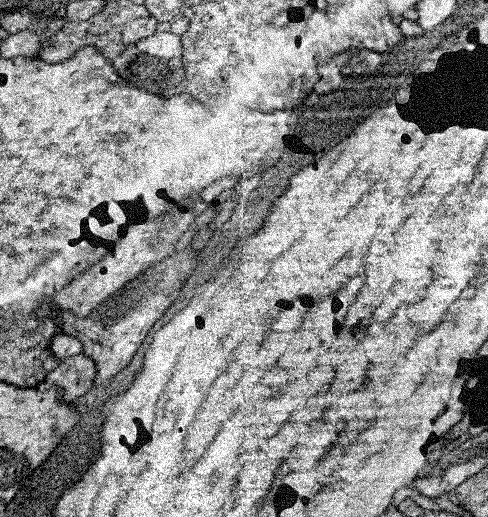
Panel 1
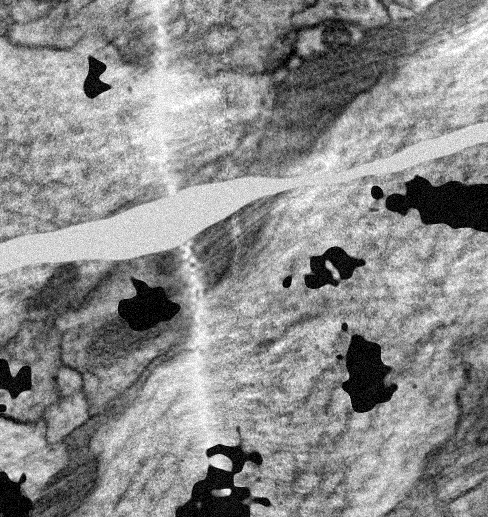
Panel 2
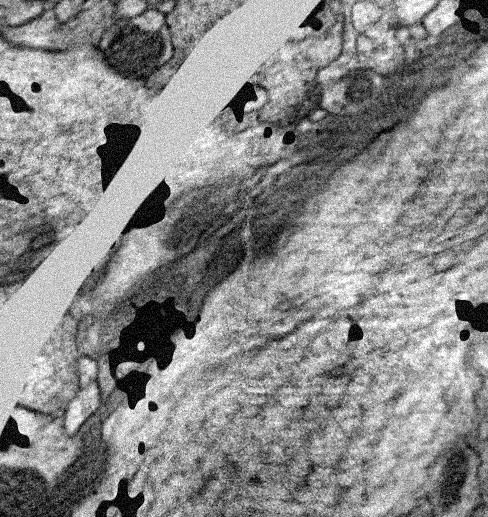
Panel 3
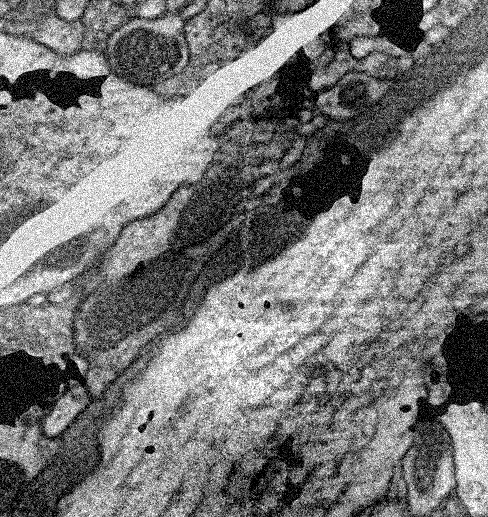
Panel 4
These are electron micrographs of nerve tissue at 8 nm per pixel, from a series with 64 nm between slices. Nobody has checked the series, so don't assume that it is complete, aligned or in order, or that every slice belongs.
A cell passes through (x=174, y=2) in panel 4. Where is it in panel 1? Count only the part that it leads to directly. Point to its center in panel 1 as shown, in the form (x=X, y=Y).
(x=163, y=8)

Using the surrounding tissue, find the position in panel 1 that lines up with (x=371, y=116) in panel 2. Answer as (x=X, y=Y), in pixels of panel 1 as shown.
(x=384, y=133)

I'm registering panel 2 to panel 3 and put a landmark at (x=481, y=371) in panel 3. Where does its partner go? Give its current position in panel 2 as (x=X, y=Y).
(x=465, y=366)

